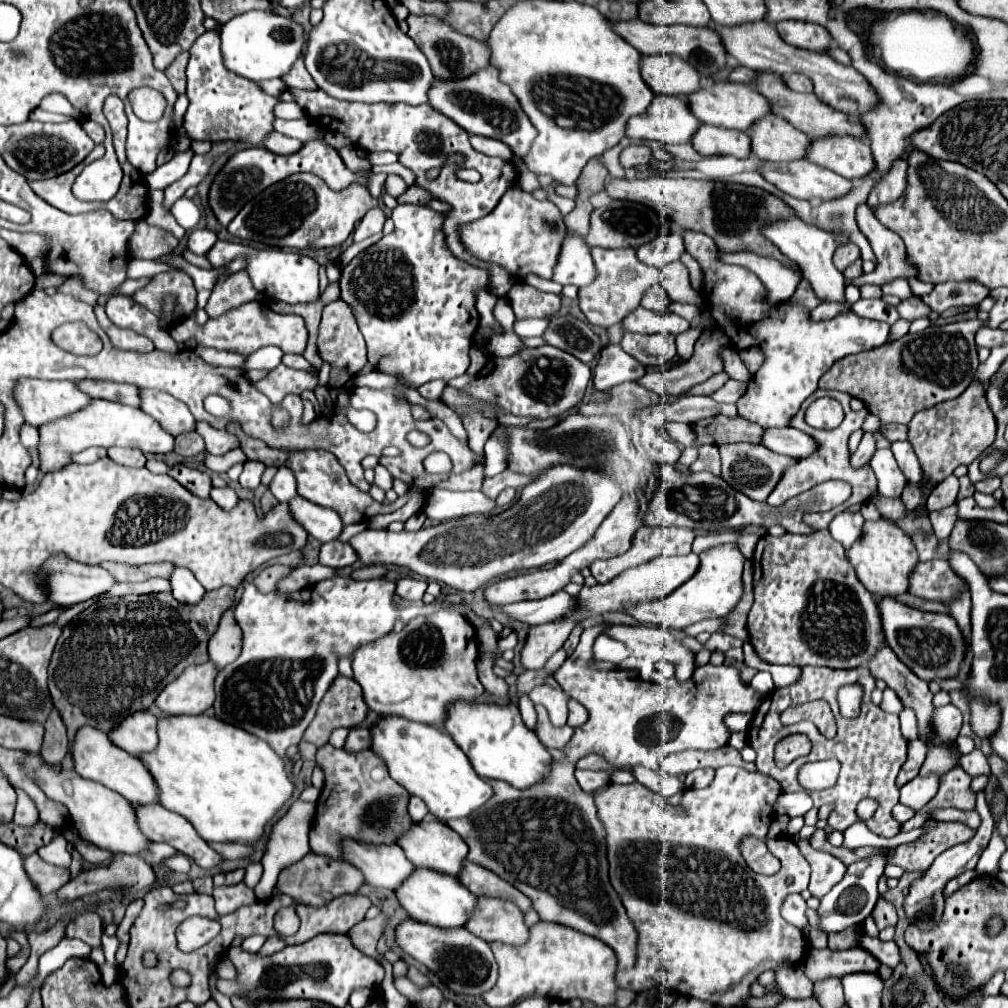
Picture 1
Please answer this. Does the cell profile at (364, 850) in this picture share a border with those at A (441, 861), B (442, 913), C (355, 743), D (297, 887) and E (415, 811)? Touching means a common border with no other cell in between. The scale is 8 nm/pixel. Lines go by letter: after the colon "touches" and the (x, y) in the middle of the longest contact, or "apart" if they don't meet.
A: touches (405, 855)
B: touches (406, 878)
C: apart
D: touches (355, 867)
E: apart

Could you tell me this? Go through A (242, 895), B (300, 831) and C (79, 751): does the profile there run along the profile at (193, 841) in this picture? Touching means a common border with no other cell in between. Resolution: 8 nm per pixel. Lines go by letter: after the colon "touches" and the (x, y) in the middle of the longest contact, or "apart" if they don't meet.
A: apart
B: apart
C: touches (145, 803)

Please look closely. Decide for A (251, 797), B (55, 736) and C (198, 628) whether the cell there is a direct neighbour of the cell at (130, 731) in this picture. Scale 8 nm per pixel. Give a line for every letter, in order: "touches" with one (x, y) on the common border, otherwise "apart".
A: touches (157, 739)
B: apart
C: touches (126, 717)

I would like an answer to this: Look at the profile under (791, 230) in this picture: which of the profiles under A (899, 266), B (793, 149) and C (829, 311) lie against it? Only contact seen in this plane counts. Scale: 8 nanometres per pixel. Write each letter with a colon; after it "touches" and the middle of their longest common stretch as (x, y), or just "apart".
A: touches (843, 290)
B: apart
C: touches (834, 301)

